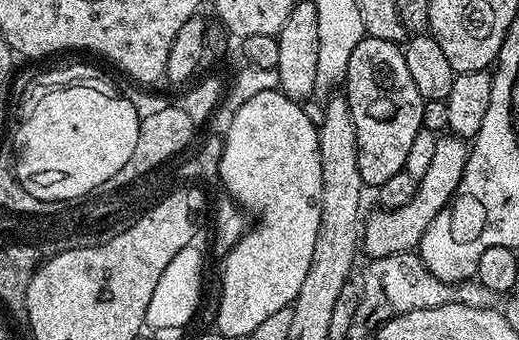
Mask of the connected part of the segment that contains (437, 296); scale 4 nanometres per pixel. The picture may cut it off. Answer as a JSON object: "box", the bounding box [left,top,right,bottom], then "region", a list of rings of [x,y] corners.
{"box":[355,252,497,323],"region":[[[418,252],[394,253],[384,257],[376,257],[366,262],[367,270],[363,273],[359,310],[355,321],[371,321],[382,323],[388,317],[405,311],[421,311],[429,307],[441,307],[445,303],[465,303],[465,307],[481,307],[482,309],[494,306],[497,301],[496,294],[490,293],[478,279],[460,281],[457,285],[450,285],[425,267]]]}

